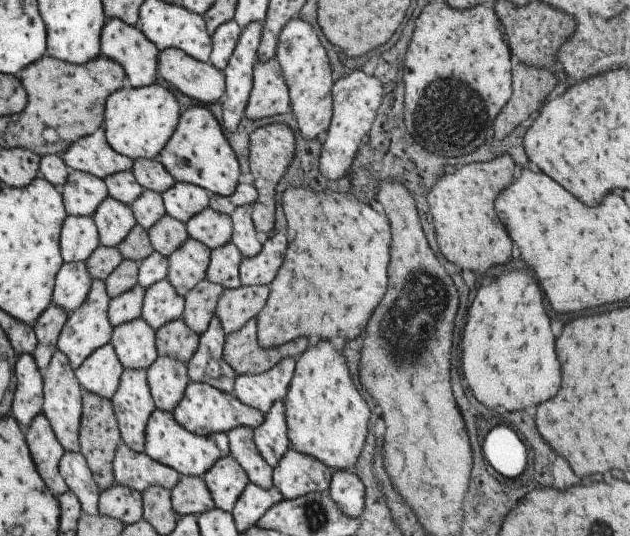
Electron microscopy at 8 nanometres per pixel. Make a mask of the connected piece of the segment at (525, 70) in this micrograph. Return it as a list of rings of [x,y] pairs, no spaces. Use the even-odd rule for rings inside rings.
[[[514,63],[511,73],[512,96],[495,118],[493,126],[493,136],[499,141],[536,112],[558,84],[554,69],[537,69],[527,63]]]

